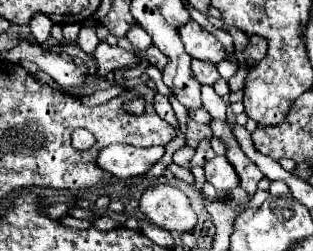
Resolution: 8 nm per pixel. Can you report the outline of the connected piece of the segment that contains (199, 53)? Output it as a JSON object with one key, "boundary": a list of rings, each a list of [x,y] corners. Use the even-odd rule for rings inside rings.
{"boundary":[[[189,20],[185,26],[179,28],[181,40],[185,44],[185,50],[191,58],[207,60],[213,64],[219,64],[229,58],[225,46],[203,26],[199,26],[195,20]]]}

